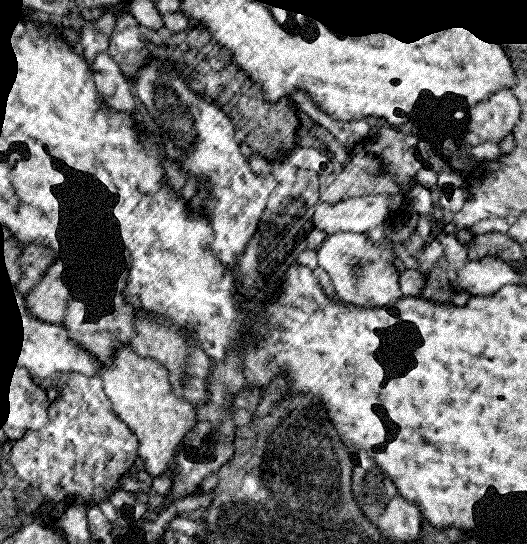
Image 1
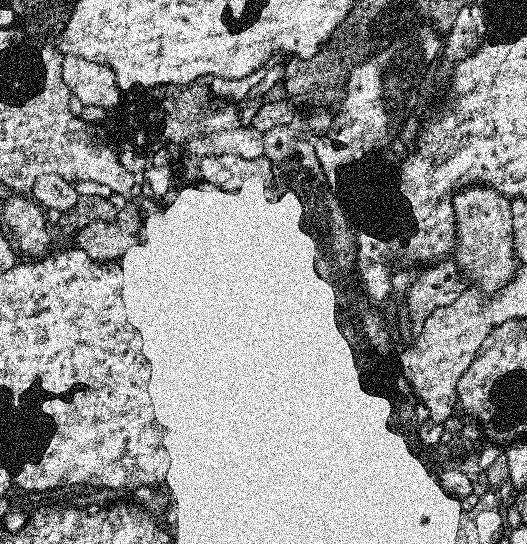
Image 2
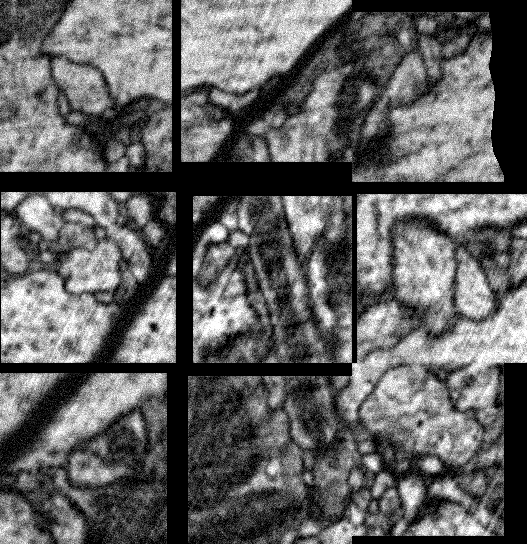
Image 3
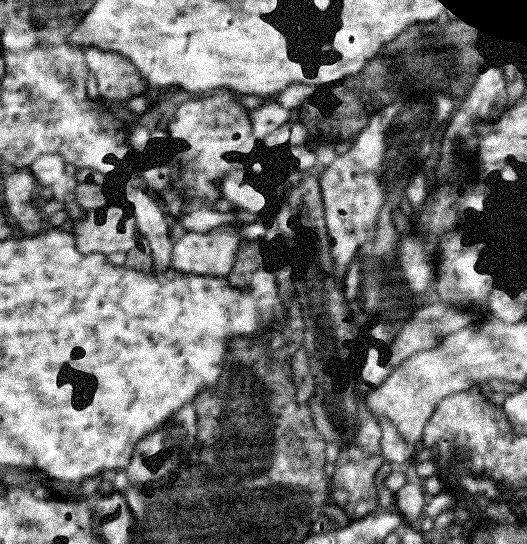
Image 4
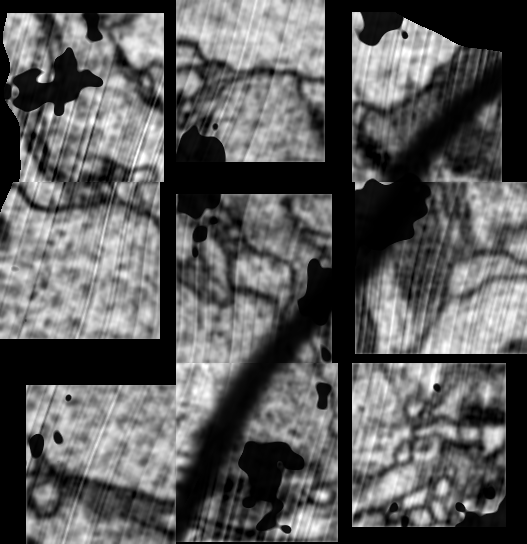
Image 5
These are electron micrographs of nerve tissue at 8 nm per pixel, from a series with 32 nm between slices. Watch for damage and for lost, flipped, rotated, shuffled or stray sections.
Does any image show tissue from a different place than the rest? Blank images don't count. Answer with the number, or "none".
none

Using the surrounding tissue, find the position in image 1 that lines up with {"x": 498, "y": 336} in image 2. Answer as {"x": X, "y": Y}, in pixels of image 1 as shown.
{"x": 93, "y": 391}

